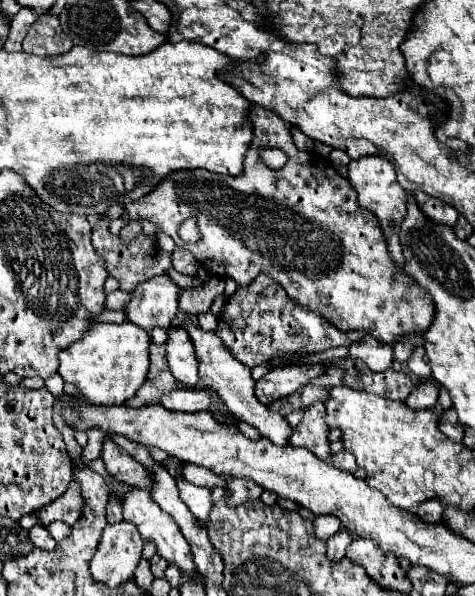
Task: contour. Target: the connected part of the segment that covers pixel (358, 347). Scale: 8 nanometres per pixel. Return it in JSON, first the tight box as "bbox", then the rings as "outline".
{"bbox":[350,337,392,371],"outline":[[[362,337],[350,345],[350,357],[366,361],[374,371],[386,371],[392,367],[392,345],[380,345],[374,337]]]}

